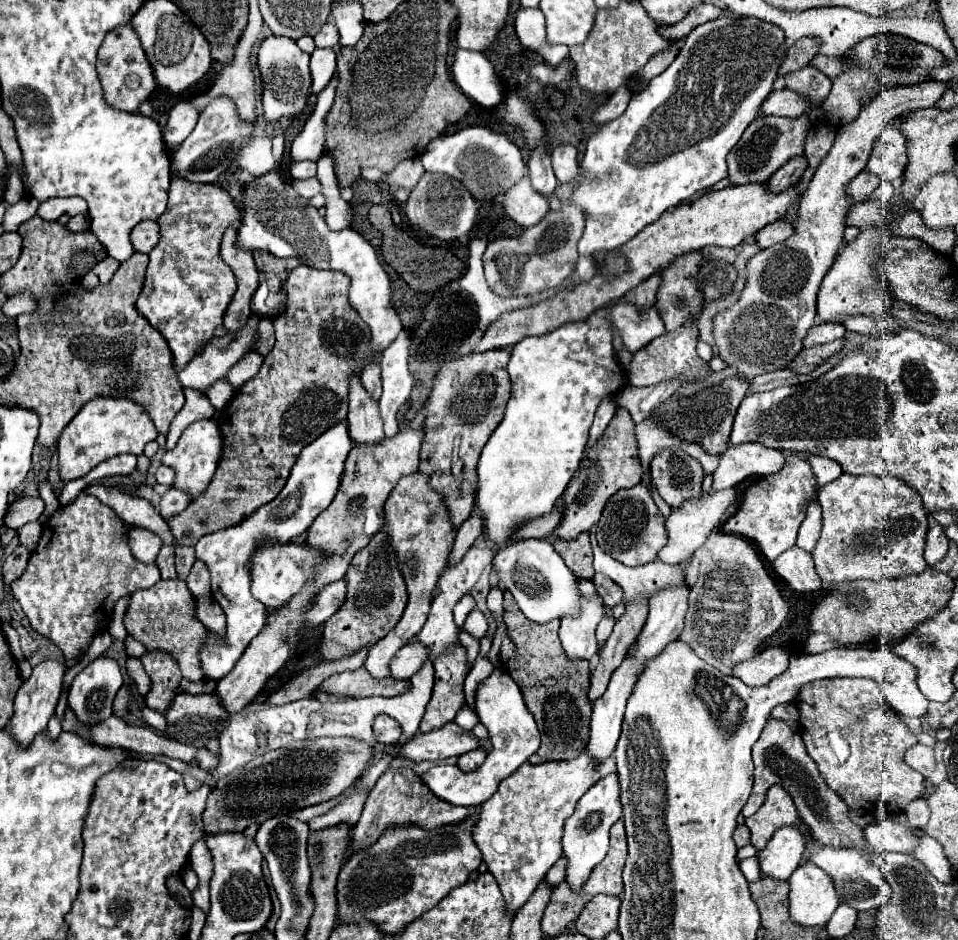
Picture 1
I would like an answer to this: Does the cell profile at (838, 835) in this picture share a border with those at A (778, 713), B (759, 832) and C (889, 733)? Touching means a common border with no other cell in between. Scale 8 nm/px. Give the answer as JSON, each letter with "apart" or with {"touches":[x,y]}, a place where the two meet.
{"A":{"touches":[785,723]},"B":{"touches":[790,798]},"C":{"touches":[821,772]}}

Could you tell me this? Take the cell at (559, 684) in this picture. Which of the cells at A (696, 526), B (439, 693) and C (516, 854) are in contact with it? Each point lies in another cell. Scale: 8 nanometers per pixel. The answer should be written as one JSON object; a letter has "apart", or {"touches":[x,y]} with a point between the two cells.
{"A":"apart","B":"apart","C":{"touches":[555,761]}}

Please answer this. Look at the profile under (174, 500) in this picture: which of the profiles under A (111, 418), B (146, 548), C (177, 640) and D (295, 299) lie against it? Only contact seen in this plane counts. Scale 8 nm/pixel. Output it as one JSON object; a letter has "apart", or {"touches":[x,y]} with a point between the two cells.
{"A":"apart","B":"apart","C":"apart","D":{"touches":[179,512]}}

